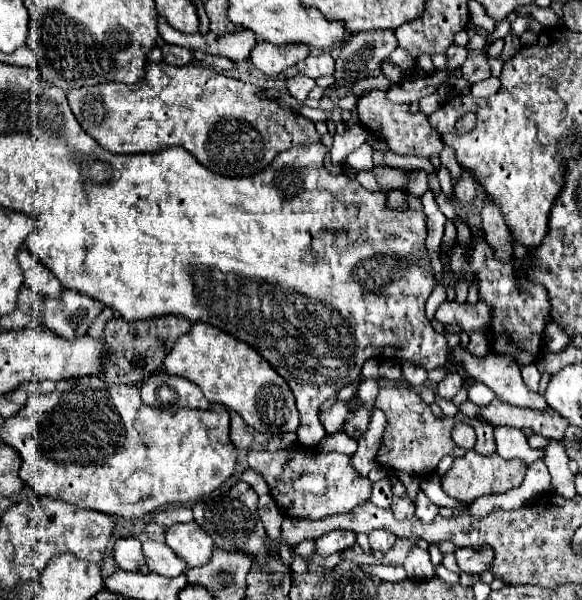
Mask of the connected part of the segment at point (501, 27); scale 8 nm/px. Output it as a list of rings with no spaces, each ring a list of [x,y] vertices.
[[[502,20],[502,22],[496,22],[496,26],[494,26],[494,32],[486,38],[486,46],[483,48],[483,51],[486,53],[488,47],[494,40],[498,40],[498,38],[504,38],[506,34],[510,32],[510,22],[508,20]]]

